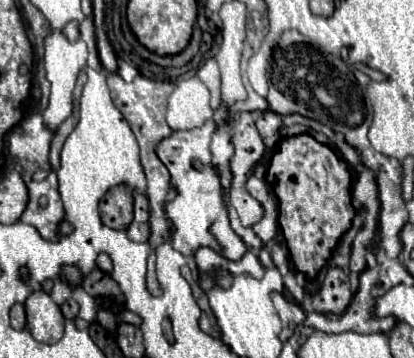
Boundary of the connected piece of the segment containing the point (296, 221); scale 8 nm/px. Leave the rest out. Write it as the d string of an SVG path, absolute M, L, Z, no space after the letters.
M298 134L278 142L264 178L272 178L272 190L278 198L280 212L278 222L294 266L306 272L308 278L314 278L354 218L348 164L312 136Z

